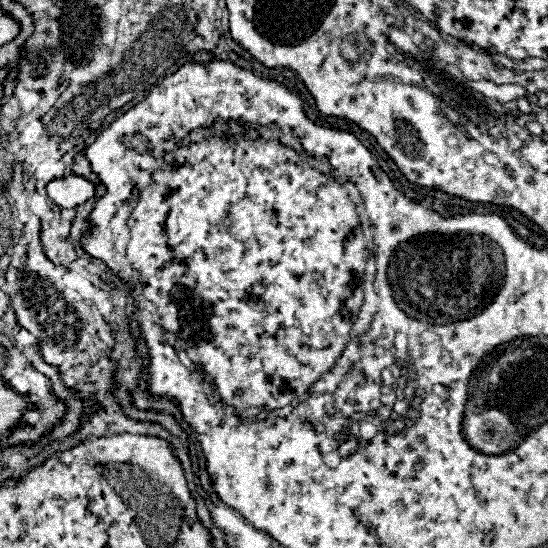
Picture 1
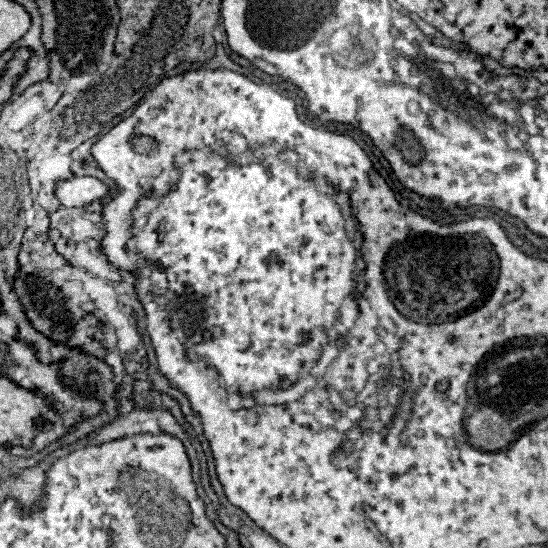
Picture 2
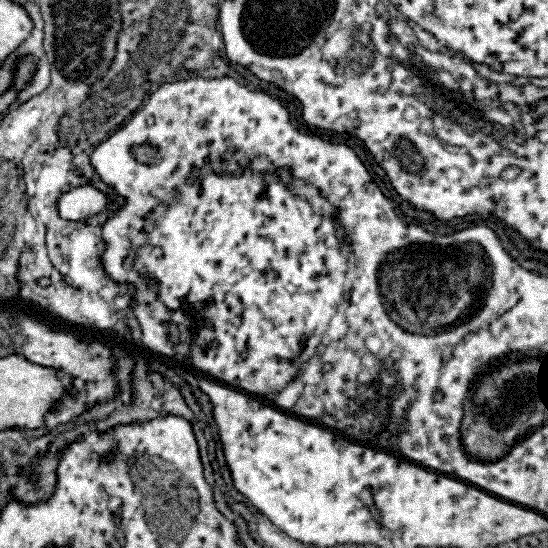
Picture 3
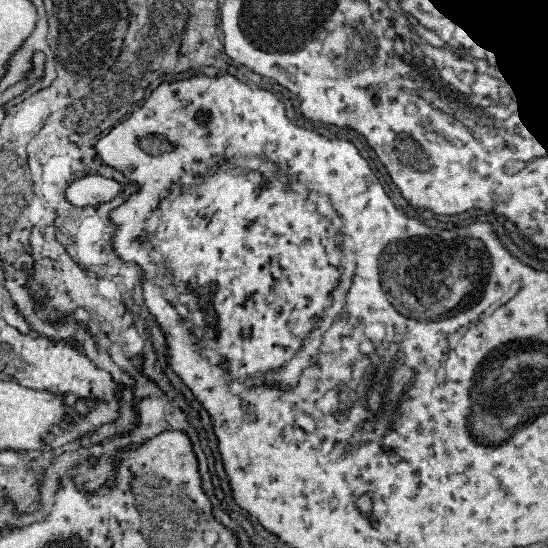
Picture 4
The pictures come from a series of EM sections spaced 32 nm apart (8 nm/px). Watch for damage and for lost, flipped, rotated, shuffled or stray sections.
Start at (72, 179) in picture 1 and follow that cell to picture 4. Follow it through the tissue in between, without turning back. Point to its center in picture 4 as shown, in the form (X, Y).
(89, 191)

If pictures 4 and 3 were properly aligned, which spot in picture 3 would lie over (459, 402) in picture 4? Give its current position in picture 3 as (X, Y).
(454, 416)

